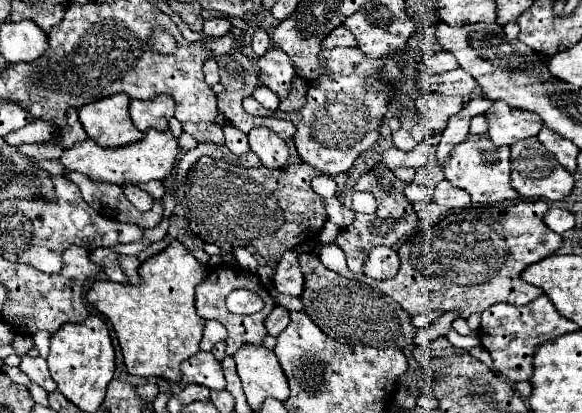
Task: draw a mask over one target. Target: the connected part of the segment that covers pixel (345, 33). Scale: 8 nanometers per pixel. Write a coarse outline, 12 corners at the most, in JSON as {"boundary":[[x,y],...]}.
{"boundary":[[343,24],[337,26],[321,46],[357,46],[355,36]]}

